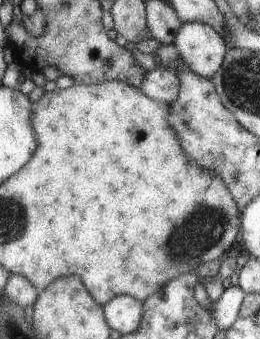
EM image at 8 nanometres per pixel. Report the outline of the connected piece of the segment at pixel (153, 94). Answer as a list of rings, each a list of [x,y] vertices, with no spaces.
[[[156,68],[146,73],[137,88],[147,97],[169,105],[177,97],[179,84],[178,73],[173,68]]]

